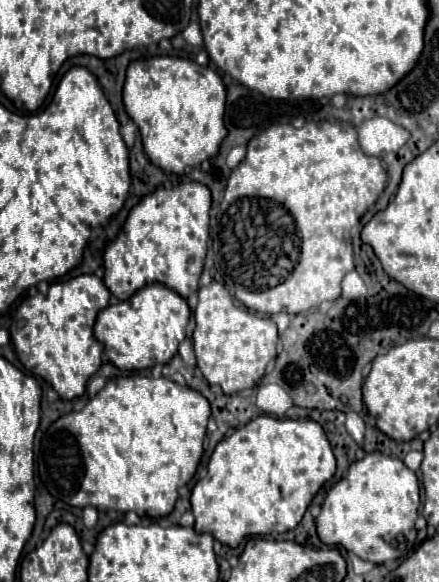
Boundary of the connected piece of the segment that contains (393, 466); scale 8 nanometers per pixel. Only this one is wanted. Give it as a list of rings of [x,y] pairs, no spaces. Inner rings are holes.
[[[373,451],[373,453],[367,453],[363,459],[357,459],[349,467],[347,473],[349,473],[347,477],[343,477],[329,489],[329,493],[321,505],[321,513],[315,519],[319,539],[325,545],[329,545],[329,541],[335,541],[335,543],[343,545],[347,551],[355,553],[357,557],[367,559],[377,565],[381,565],[389,559],[399,559],[405,553],[409,553],[413,549],[415,537],[417,537],[415,521],[417,521],[417,509],[419,509],[419,481],[417,481],[415,471],[407,469],[403,465],[403,461],[397,457]]]

